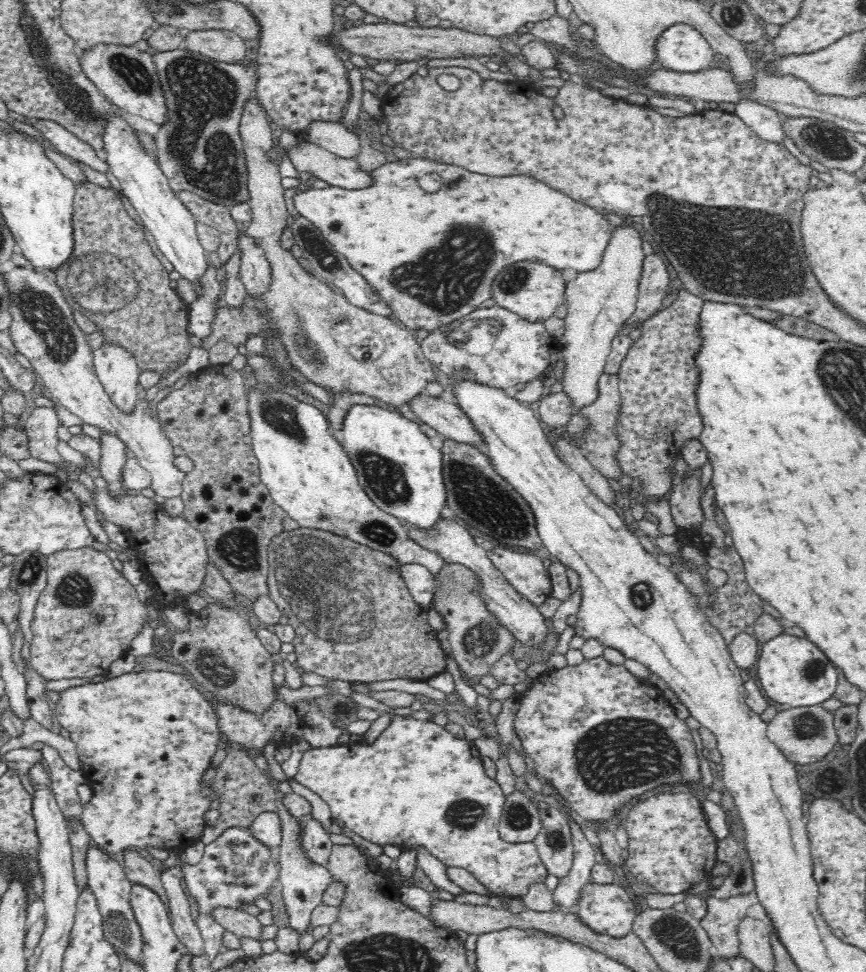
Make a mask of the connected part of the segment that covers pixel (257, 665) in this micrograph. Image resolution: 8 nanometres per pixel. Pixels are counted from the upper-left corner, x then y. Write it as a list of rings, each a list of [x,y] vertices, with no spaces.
[[[210,600],[206,608],[198,612],[190,610],[188,615],[190,615],[190,630],[188,632],[177,630],[170,641],[171,660],[186,668],[195,684],[207,694],[227,701],[233,706],[239,706],[242,710],[256,716],[270,710],[281,698],[278,691],[280,686],[276,685],[272,678],[276,672],[276,664],[268,650],[258,640],[255,631],[250,629],[248,621],[238,615],[234,608],[216,605]]]

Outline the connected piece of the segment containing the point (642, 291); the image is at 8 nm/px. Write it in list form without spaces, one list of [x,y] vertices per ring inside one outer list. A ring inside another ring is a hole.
[[[655,253],[645,256],[640,271],[636,309],[621,328],[626,326],[639,328],[646,320],[656,316],[663,309],[662,304],[668,286],[670,286],[670,278],[664,261]]]

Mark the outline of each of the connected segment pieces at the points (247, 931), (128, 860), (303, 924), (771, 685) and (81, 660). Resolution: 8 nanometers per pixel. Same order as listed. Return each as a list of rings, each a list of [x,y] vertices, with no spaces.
[[[216,908],[214,917],[220,925],[240,938],[262,940],[264,938],[264,926],[254,915],[247,912],[233,910],[233,908]]]
[[[126,848],[124,855],[124,872],[130,879],[130,882],[145,886],[157,894],[167,908],[167,915],[170,917],[170,905],[168,905],[168,895],[166,889],[160,881],[160,868],[148,855],[135,850],[135,848]]]
[[[260,749],[255,752],[253,756],[255,765],[261,770],[261,773],[267,778],[274,794],[277,796],[275,805],[277,813],[282,819],[282,838],[280,847],[280,882],[281,888],[279,890],[279,896],[282,905],[282,916],[288,921],[288,926],[296,928],[300,934],[306,932],[310,925],[311,914],[315,908],[318,908],[323,903],[324,892],[328,888],[328,885],[333,881],[332,875],[328,870],[327,865],[321,865],[308,855],[304,843],[302,843],[302,818],[292,815],[286,805],[282,803],[284,800],[284,794],[280,792],[280,780],[276,780],[270,772],[270,764],[268,764],[268,758],[264,754],[264,749]]]
[[[783,633],[760,646],[757,671],[760,686],[768,697],[785,708],[815,707],[830,700],[839,680],[836,670],[816,644],[806,637]]]
[[[93,547],[60,549],[47,556],[47,583],[40,593],[33,619],[30,623],[29,664],[42,678],[70,680],[70,678],[106,678],[110,664],[128,656],[132,640],[142,632],[152,619],[152,609],[138,598],[138,592],[130,580],[126,580],[113,566],[104,551]]]

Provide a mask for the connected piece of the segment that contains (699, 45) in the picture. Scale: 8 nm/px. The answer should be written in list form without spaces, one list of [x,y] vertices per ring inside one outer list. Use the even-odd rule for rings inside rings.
[[[674,24],[658,36],[654,55],[654,61],[666,70],[694,73],[710,68],[715,52],[694,26]]]

